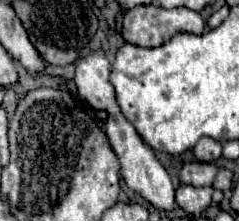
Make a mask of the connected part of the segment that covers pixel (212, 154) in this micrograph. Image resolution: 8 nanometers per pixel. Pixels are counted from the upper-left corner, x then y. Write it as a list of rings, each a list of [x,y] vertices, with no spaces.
[[[202,137],[202,139],[194,145],[194,155],[196,155],[198,161],[204,161],[204,163],[218,161],[220,155],[222,155],[222,145],[220,145],[216,139]]]

